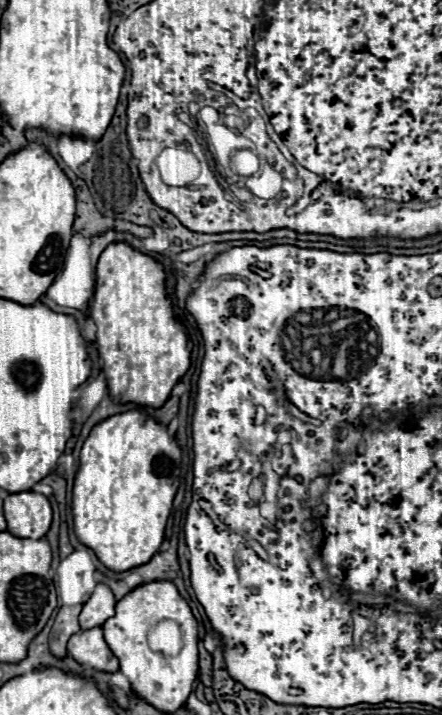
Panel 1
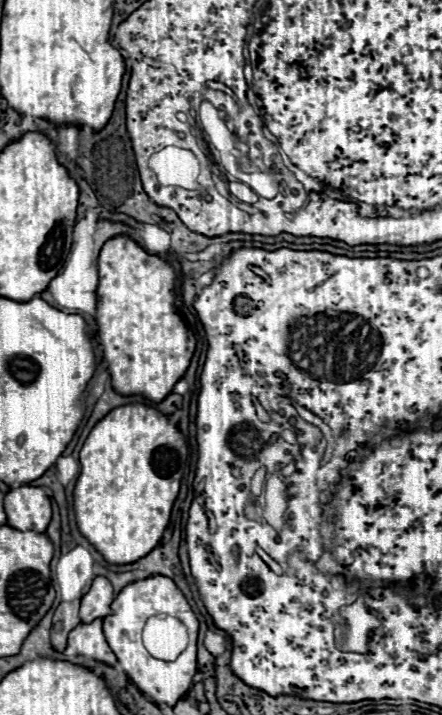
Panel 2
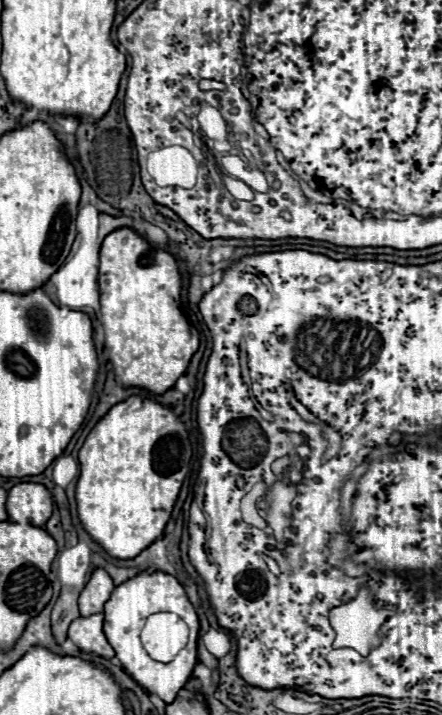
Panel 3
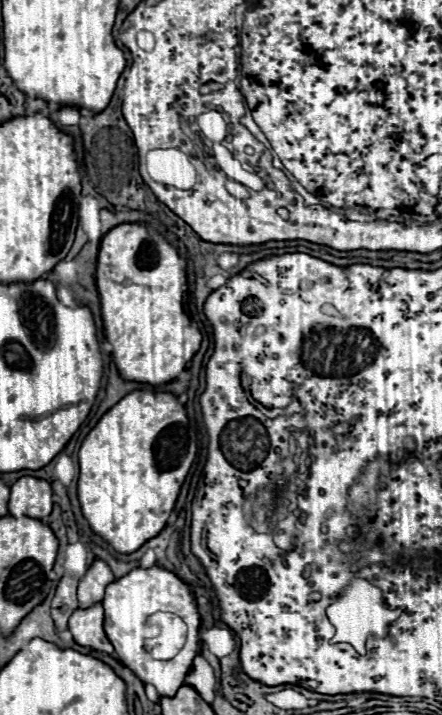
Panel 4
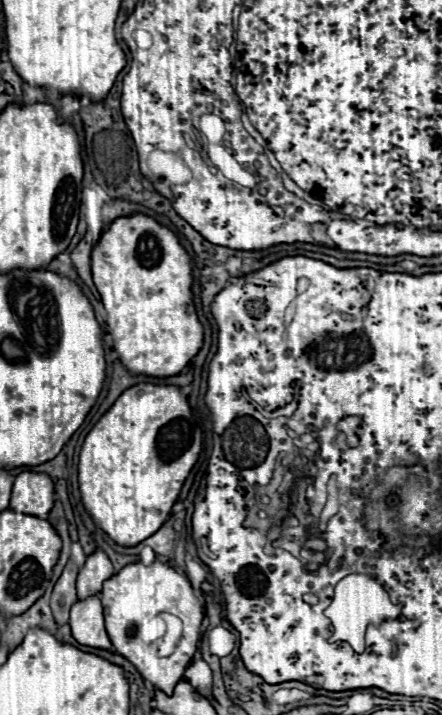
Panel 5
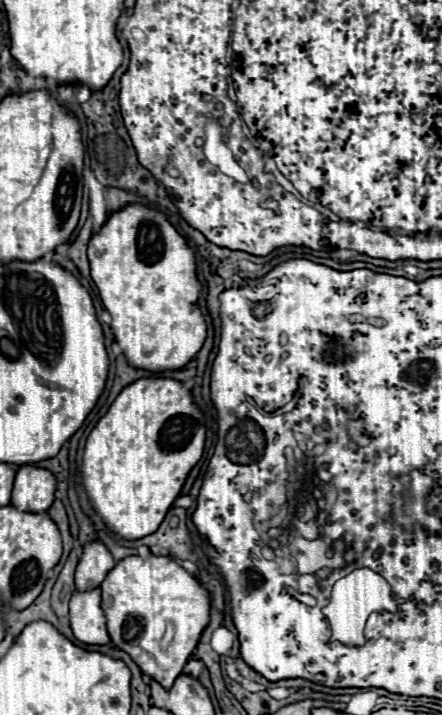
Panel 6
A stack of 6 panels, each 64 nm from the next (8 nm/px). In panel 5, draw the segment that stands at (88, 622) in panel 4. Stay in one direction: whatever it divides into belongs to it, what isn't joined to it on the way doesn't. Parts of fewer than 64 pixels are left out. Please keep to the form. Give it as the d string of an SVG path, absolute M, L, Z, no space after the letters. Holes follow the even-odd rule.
M92 596L88 600L78 600L70 610L70 628L72 636L82 646L112 650L112 644L108 640L108 634L104 630L104 616L102 616L102 604L98 596Z

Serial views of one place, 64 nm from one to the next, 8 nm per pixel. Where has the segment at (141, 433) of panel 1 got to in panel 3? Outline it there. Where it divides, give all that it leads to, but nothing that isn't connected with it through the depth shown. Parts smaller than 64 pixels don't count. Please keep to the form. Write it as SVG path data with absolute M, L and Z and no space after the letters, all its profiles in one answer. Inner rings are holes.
M130 396L126 402L112 406L110 412L92 428L78 452L80 478L76 484L76 504L78 518L84 530L112 558L136 558L142 550L146 550L162 536L178 498L182 480L188 474L190 458L192 446L188 440L188 432L172 408L164 408L162 404L144 396Z

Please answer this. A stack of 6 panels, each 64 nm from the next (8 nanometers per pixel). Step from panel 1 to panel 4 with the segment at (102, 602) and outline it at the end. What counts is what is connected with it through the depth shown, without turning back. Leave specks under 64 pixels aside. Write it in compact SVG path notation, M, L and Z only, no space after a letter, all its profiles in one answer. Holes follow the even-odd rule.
M94 560L94 564L88 568L86 576L78 584L78 602L80 608L86 610L90 606L96 606L102 602L106 594L106 586L114 580L110 568L102 560Z

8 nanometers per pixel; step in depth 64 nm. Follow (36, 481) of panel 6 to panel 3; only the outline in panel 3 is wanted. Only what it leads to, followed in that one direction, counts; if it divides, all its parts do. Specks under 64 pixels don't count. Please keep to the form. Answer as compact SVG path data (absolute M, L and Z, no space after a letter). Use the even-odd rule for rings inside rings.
M22 482L8 492L6 510L10 522L42 528L52 516L52 498L46 486Z

